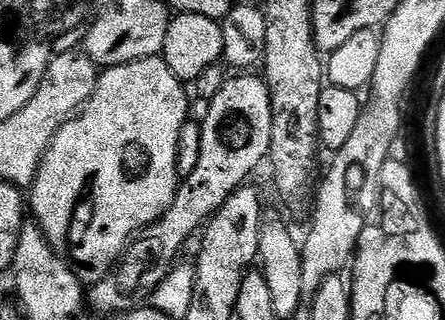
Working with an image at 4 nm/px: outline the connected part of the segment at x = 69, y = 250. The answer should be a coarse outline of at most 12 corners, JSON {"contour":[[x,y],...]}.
{"contour":[[110,65],[31,213],[86,286],[177,194],[186,86]]}

